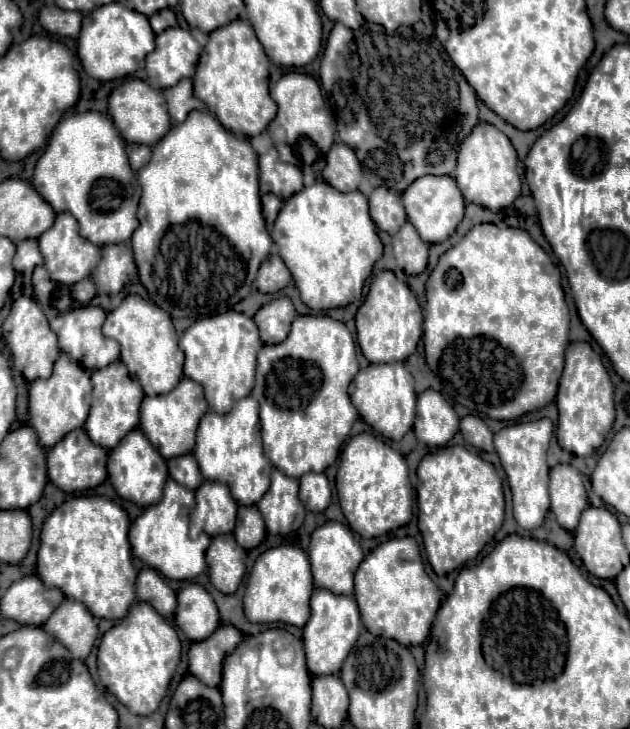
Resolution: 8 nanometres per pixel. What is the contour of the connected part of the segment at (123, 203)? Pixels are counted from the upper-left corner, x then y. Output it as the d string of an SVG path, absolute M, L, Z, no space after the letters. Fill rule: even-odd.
M65 113L35 165L31 183L57 213L71 213L79 223L81 237L99 247L125 243L137 229L137 179L129 167L123 137L103 113Z

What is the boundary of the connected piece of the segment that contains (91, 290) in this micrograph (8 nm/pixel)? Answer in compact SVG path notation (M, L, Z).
M85 279L85 281L79 281L77 285L71 287L71 297L83 305L87 305L93 297L95 297L95 285L91 279Z

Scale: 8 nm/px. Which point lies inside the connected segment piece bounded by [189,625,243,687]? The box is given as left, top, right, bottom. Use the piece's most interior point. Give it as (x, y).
(205, 657)

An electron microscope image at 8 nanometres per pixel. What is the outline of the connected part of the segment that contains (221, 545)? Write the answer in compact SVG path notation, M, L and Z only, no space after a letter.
M231 533L213 537L207 549L205 559L209 565L209 579L221 593L235 593L245 575L245 563L241 561L237 549L239 547Z

